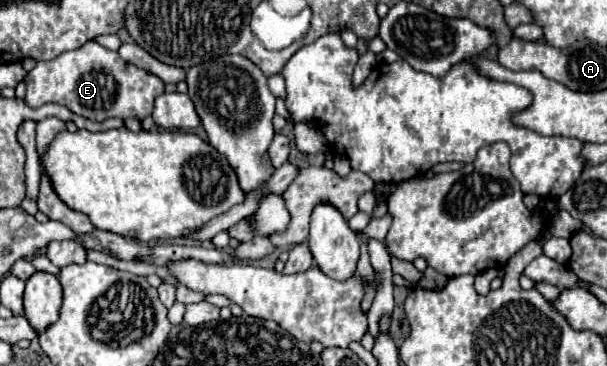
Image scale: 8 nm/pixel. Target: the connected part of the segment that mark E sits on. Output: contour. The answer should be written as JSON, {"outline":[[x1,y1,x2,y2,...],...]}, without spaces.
{"outline":[[96,40,80,46,72,52,62,52,58,58,48,62,36,62,34,70,24,78,26,98,24,102,30,108,40,108,42,104,56,102,68,106,74,114,102,122,106,118,138,118,144,120,152,114,154,98,164,92,164,82,136,68,130,62,124,62,118,52,112,52,100,46]]}

